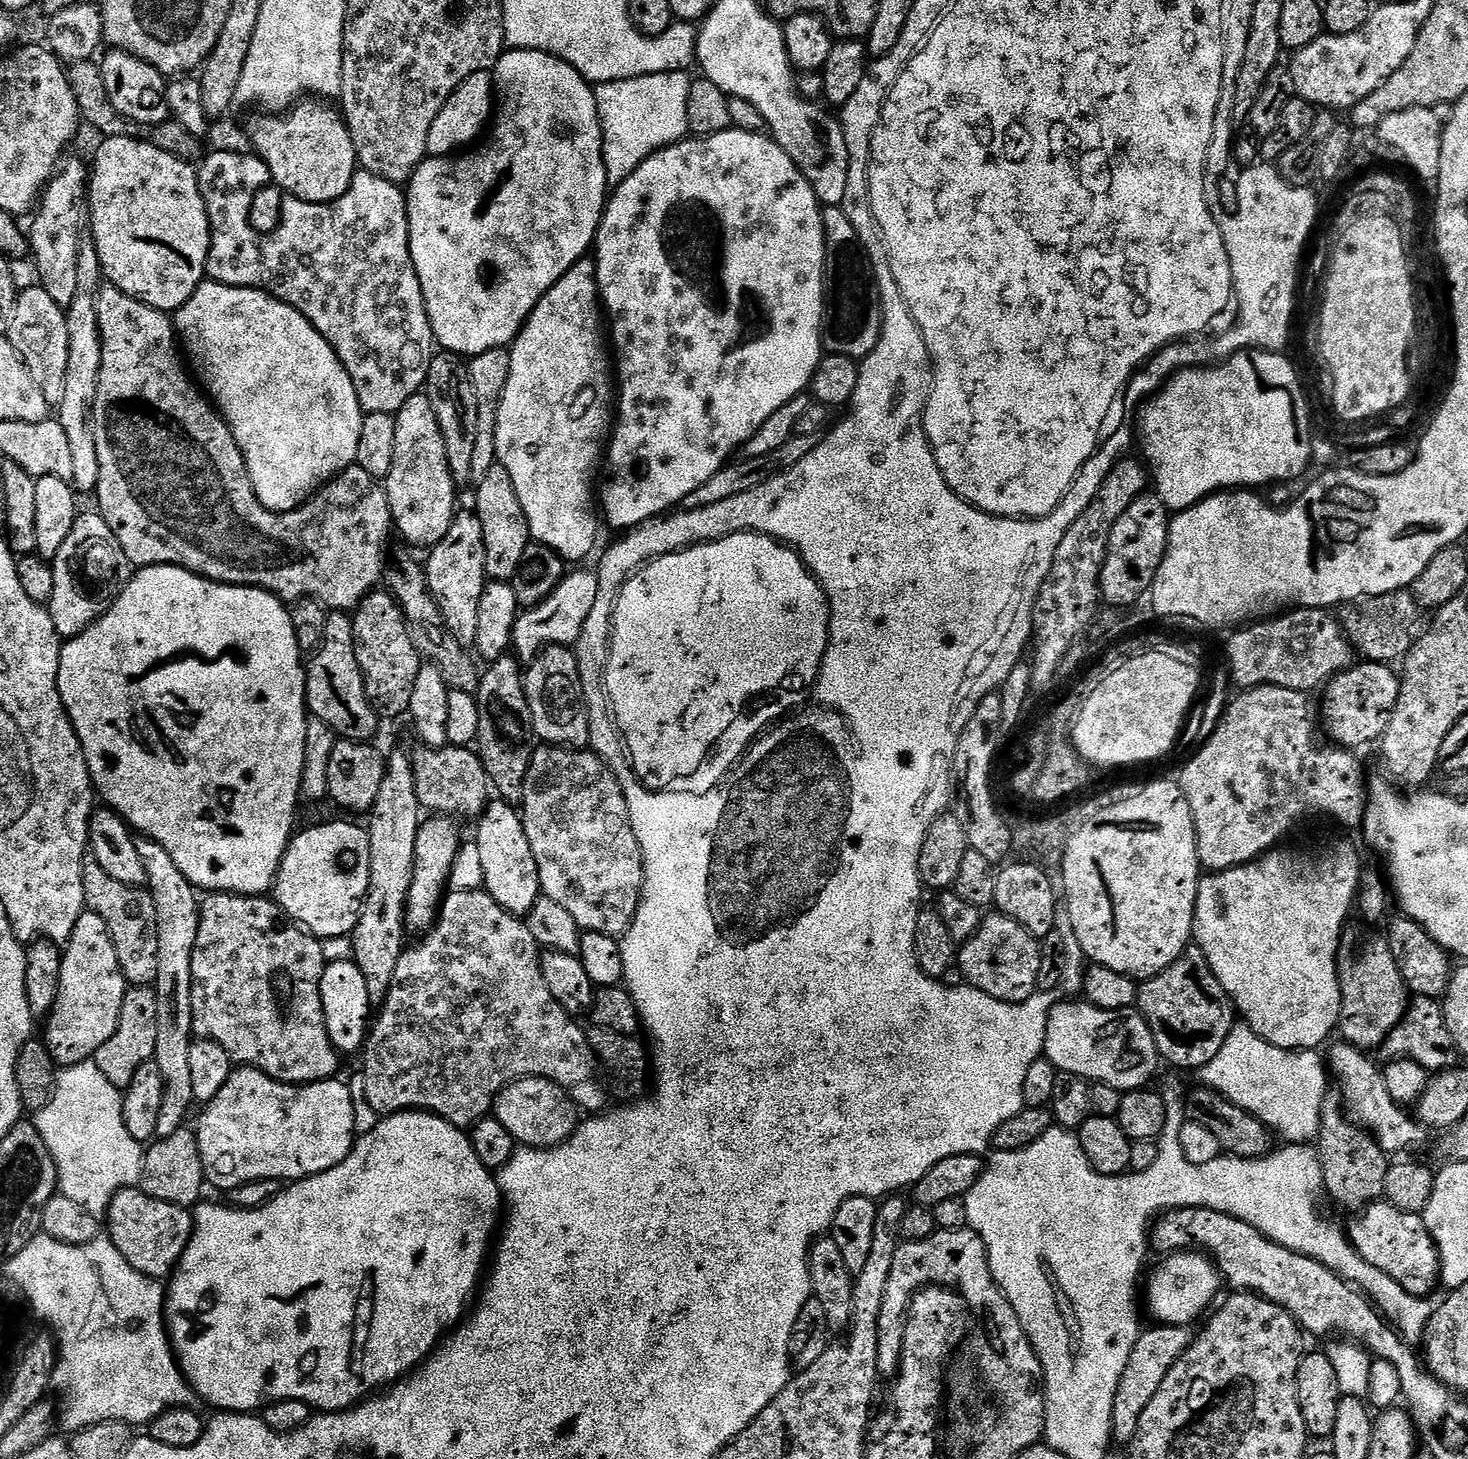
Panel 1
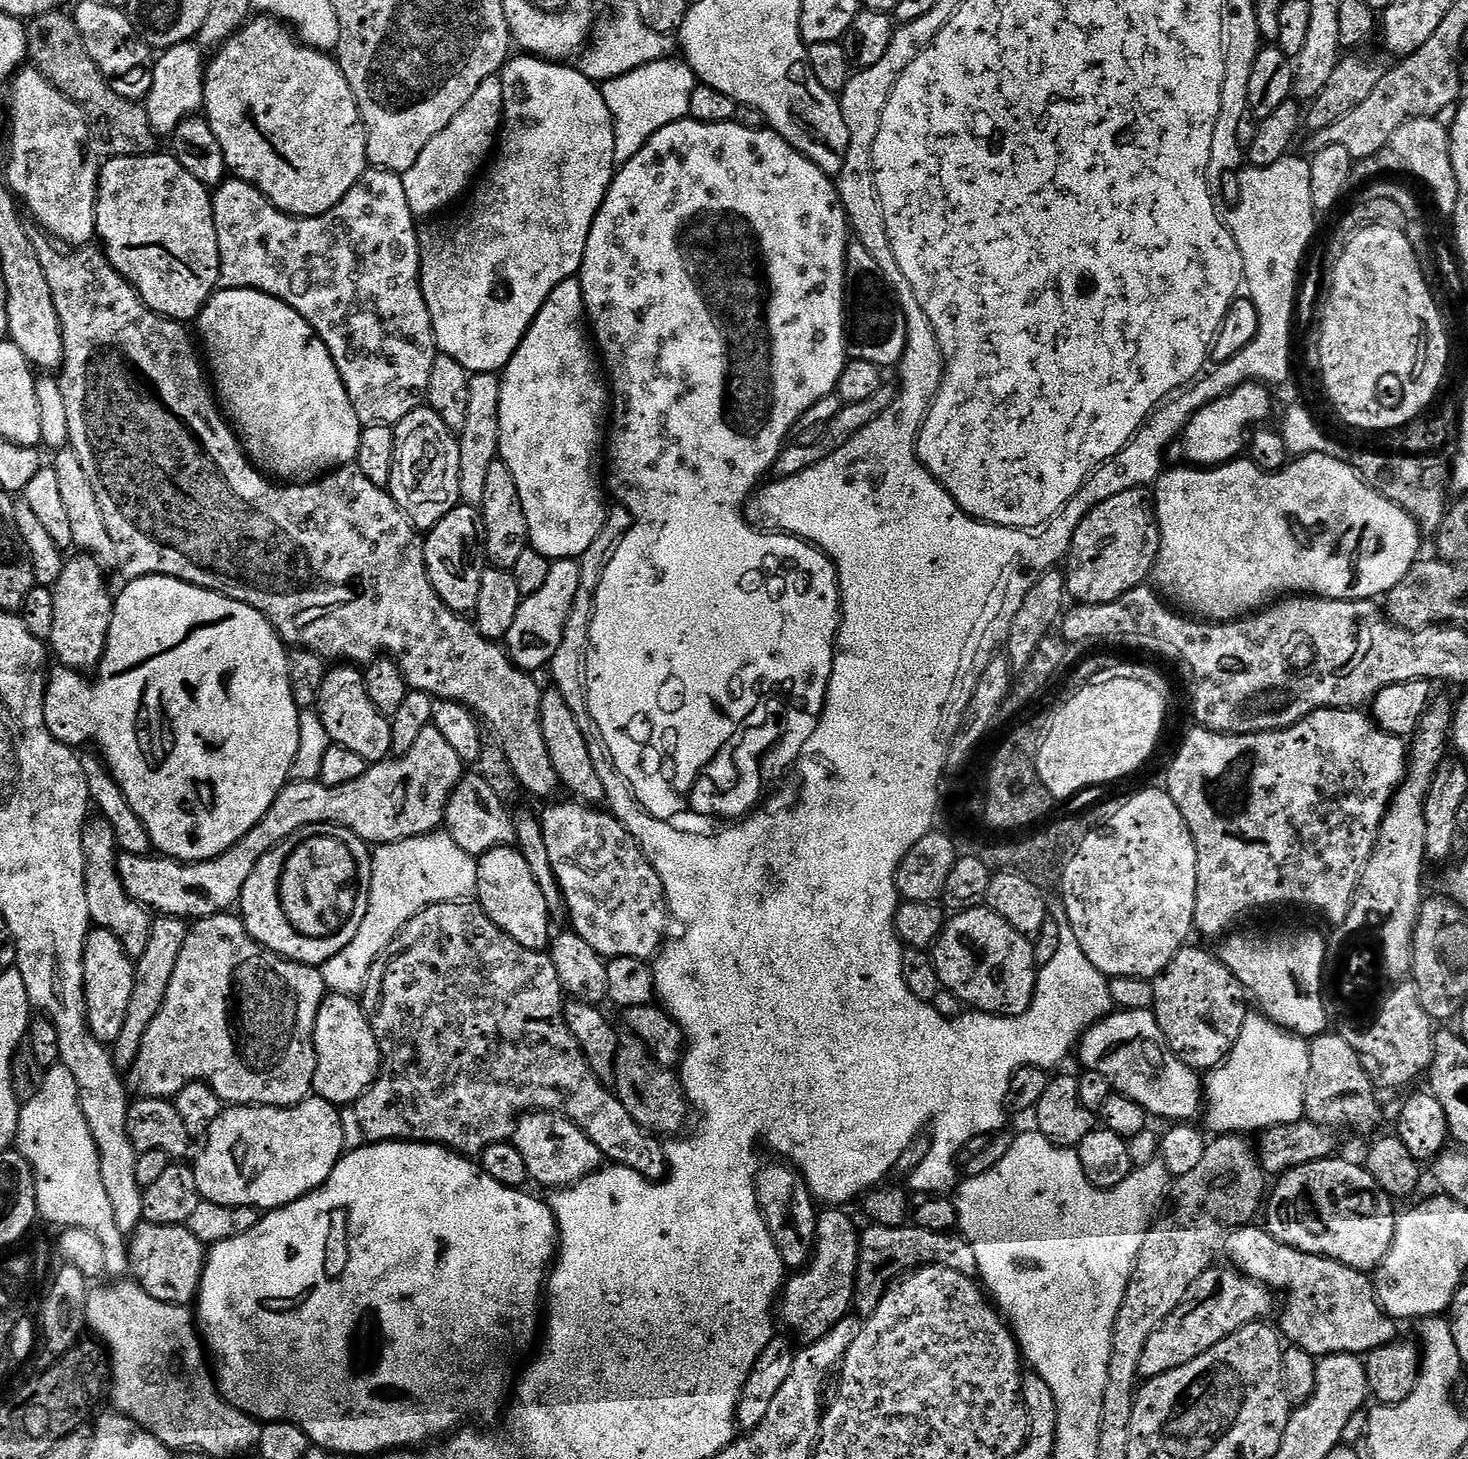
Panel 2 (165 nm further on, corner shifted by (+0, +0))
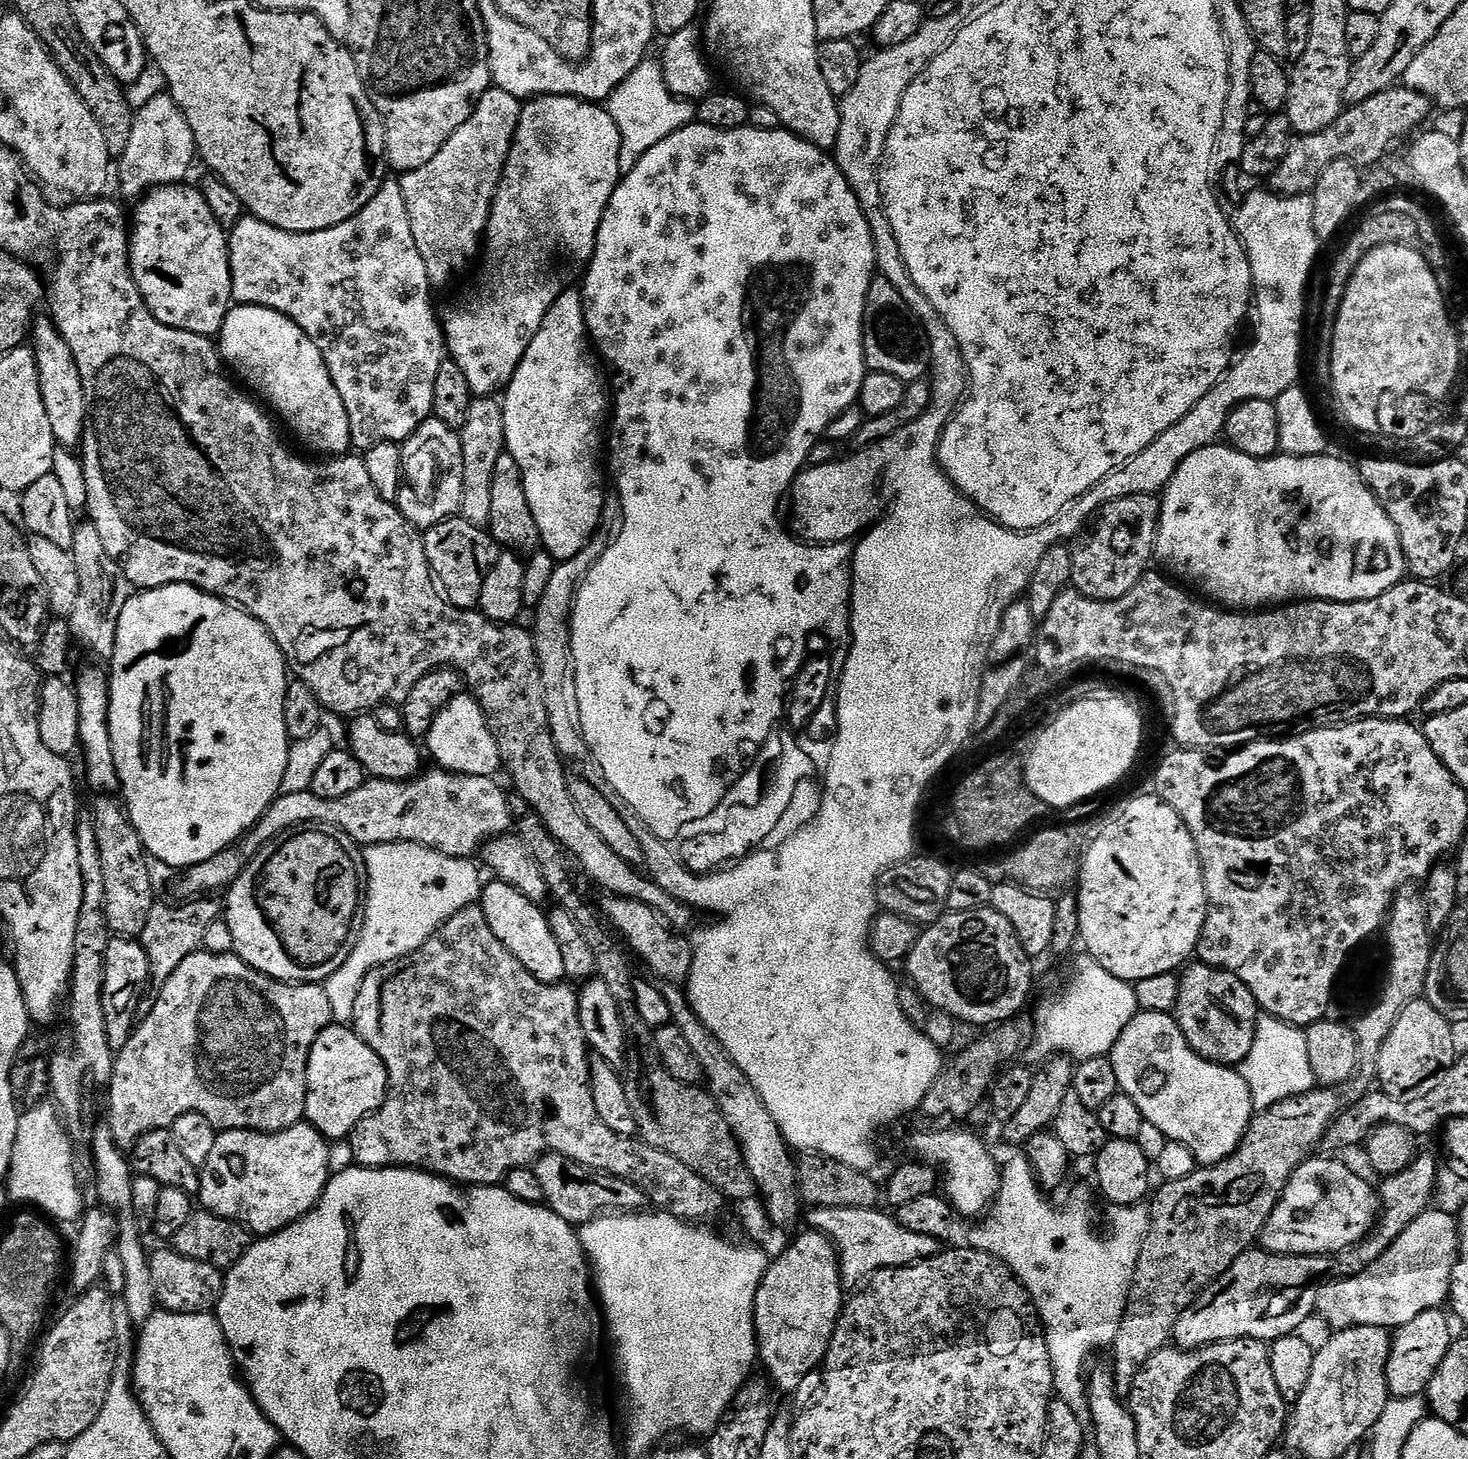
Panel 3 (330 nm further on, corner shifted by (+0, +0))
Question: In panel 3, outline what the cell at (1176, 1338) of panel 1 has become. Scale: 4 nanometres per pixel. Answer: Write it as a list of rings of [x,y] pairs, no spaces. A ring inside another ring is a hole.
[[[1252,1246],[1235,1257],[1216,1279],[1200,1288],[1188,1307],[1181,1309],[1171,1339],[1181,1349],[1195,1350],[1222,1340],[1247,1338],[1271,1342],[1291,1332],[1292,1254],[1281,1255]]]

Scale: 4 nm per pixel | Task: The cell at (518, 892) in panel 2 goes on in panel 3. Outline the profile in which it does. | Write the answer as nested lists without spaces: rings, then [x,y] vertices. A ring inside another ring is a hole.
[[[501,878],[493,879],[493,884],[485,883],[478,901],[484,910],[484,917],[494,930],[498,942],[534,974],[543,984],[558,984],[565,979],[561,951],[557,939],[551,934],[548,917],[541,905],[524,897],[514,886]]]

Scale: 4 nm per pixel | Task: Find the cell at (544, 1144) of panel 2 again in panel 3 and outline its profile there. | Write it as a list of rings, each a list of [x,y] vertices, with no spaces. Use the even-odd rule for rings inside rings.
[[[557,1152],[544,1153],[535,1161],[534,1167],[538,1174],[538,1182],[542,1182],[544,1204],[553,1208],[573,1226],[586,1224],[605,1210],[637,1211],[636,1199],[641,1199],[642,1193],[629,1180],[612,1176],[609,1172],[597,1172],[586,1168]]]

